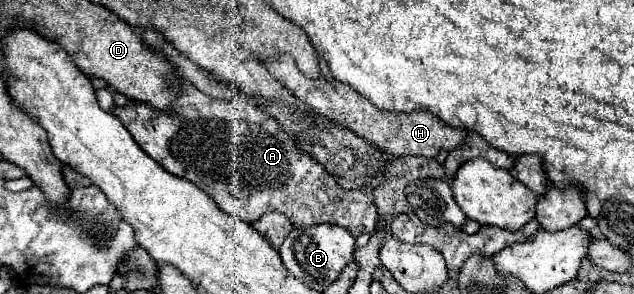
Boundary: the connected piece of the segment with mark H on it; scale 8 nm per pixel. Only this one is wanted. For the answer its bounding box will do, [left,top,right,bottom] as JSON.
[264,56,466,158]

